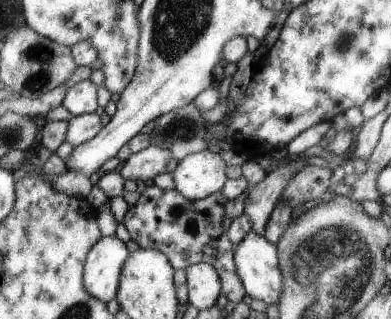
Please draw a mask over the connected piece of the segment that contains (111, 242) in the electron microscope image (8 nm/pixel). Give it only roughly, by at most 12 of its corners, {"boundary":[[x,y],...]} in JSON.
{"boundary":[[115,235],[101,237],[84,263],[88,295],[117,297],[120,271],[130,255]]}

